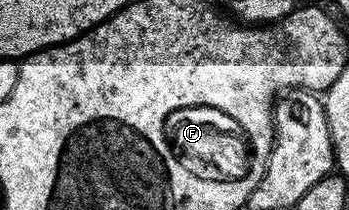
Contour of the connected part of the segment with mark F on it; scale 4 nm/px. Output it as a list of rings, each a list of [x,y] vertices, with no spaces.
[[[179,107],[170,110],[160,124],[160,136],[164,138],[165,147],[169,152],[175,153],[179,161],[187,161],[187,169],[191,173],[203,173],[203,177],[235,177],[235,181],[227,181],[227,185],[239,185],[247,181],[247,177],[255,177],[255,141],[251,133],[245,131],[245,135],[237,137],[225,137],[225,133],[219,133],[219,127],[215,127],[215,112],[217,107]]]

